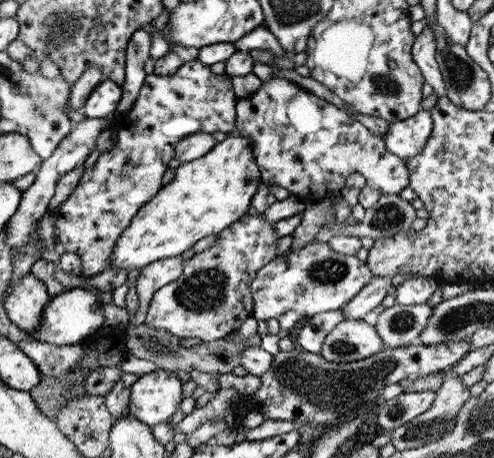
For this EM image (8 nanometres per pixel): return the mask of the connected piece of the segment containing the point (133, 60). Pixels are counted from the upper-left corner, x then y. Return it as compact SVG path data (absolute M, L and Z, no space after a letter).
M137 29L129 35L125 44L124 81L120 86L121 98L115 107L115 112L124 113L135 100L138 90L145 80L143 63L148 58L151 37L142 29Z

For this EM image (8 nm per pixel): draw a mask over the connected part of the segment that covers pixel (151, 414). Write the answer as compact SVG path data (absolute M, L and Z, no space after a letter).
M157 368L141 375L129 390L129 416L150 428L168 422L182 400L178 376Z

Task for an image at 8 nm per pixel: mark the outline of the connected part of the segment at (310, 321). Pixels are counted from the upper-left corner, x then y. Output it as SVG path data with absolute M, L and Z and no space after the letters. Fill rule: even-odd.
M340 309L310 316L301 328L294 331L295 344L305 352L318 354L325 335L343 319Z

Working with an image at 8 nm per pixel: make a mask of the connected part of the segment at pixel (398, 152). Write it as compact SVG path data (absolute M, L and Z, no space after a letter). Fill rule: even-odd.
M419 110L407 120L390 122L387 134L382 138L385 149L399 159L409 160L417 156L427 144L433 122L428 111Z

